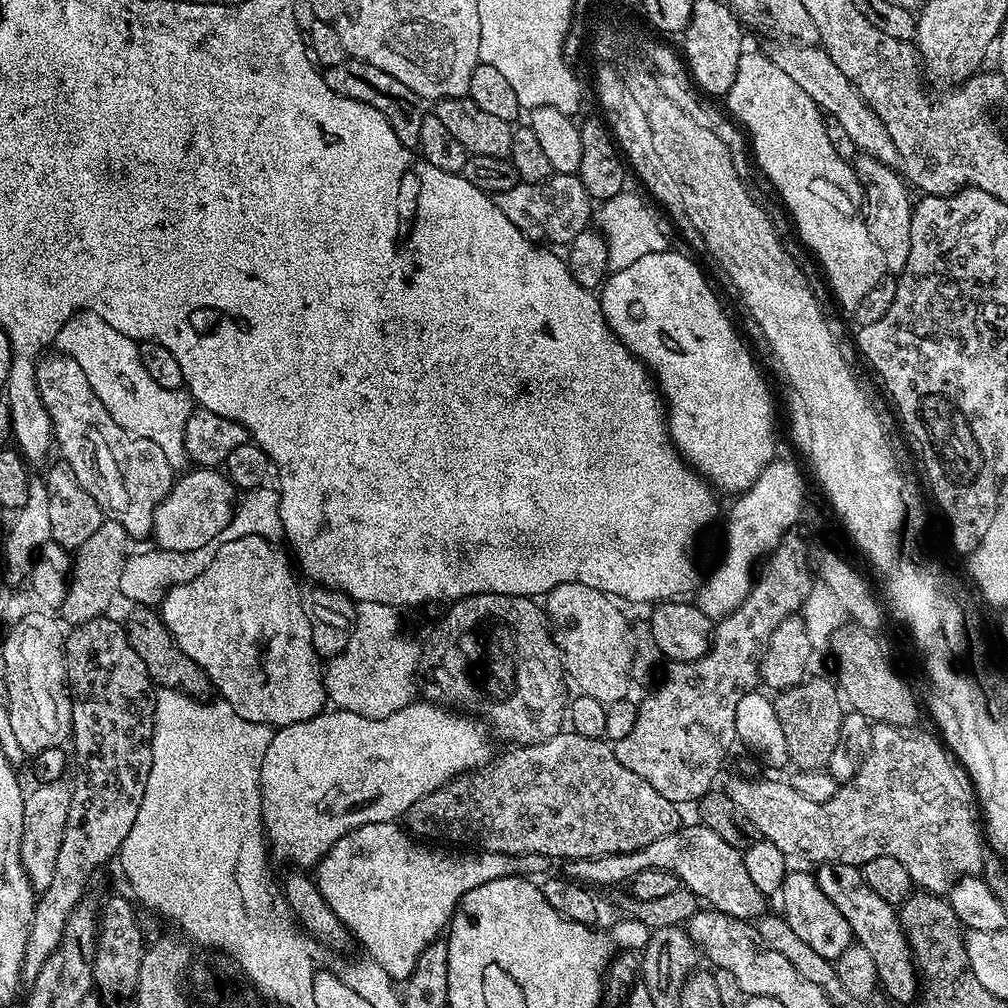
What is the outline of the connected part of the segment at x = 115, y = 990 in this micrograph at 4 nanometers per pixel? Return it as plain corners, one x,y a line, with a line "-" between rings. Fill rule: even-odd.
125,896
110,897
98,912
98,935
92,979
95,987
101,988
108,996
131,997
135,993
138,970
146,947
146,939
144,940
140,934
140,924
136,921
135,910
132,909
133,901

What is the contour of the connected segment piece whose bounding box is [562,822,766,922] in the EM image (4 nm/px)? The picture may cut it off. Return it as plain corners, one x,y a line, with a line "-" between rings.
693,822
689,826
681,826
674,834
666,834
666,838
658,838
658,842
650,842
650,846
646,846
642,850
634,850
626,854
602,854
594,858
574,858
573,860
563,861
563,875
567,879
575,880
577,884
585,886
593,886
597,884
600,888
606,888
610,884
620,884
631,881
634,874
638,874
638,870
646,870
647,868
657,868
658,870
666,870
672,872
680,880
683,887
689,888
701,901
704,900
709,909
721,912
722,914
730,914
739,920
755,921
757,918
765,915
766,898
762,894
762,890
758,890
758,886
754,886
754,882
750,878
750,873
746,871
746,862
744,861
743,851
734,846
730,846
730,842
724,841
718,834
714,834
714,830
710,830
706,825

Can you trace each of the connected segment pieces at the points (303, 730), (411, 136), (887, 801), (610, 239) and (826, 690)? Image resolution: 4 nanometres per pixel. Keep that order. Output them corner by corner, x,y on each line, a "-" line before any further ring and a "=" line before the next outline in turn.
423,698
417,699
402,709
394,711
386,718
366,718
361,714
354,714
341,710
325,710
320,715
310,718
301,724
291,724
285,728
275,729
272,733
272,741
262,758
260,767
260,779
262,781
262,815
264,817
264,831
267,843
271,851
281,856
284,860
293,860
295,867
300,870
308,870
319,864
322,857
336,845
338,838
350,834
350,830
361,828
367,824
386,822
387,824
399,821
418,798
430,794
434,790
442,788
448,780
460,776
464,772
471,772
473,768
481,768
493,759
492,740
490,729
483,720
472,714
465,714
460,710
449,710
436,702
429,702
=
346,58
338,62
338,66
324,68
322,72
326,86
334,90
342,98
350,98
354,102
362,102
366,106
374,106
386,122
390,122
390,130
398,134
398,142
413,150
419,149
422,138
422,118
426,114
425,105
420,96
410,90
410,86
402,86
398,78
390,78
386,70
378,70
378,66
370,66
370,62
=
877,723
871,729
868,751
864,753
859,768
848,781
837,787
834,796
825,804
810,802
810,798
798,794
798,790
794,790
791,783
784,781
783,784
780,780
747,780
744,776
736,776
726,785
726,791
730,802
734,802
734,806
738,806
738,810
742,810
742,814
746,814
746,818
750,818
750,822
754,822
757,833
763,839
774,842
774,846
778,846
778,850
782,850
785,856
789,858
797,856
800,860
812,860
813,865
825,864
826,862
842,862
843,864
855,864
857,866
863,866
866,862
870,862
870,858
878,858
879,856
898,858
898,862
902,862
902,866
906,866
913,885
917,889
933,894
944,894
956,883
959,877
980,876
985,871
986,836
982,831
982,813
978,807
976,792
966,769
935,735
933,735
934,737
927,736
926,733
918,731
=
621,194
605,200
594,212
594,224
608,247
608,267
612,272
626,270
626,266
651,252
665,251
667,244
664,243
674,231
673,221
651,199
628,195
=
806,678
792,688
777,691
774,703
782,733
786,738
788,759
797,769
823,769
829,762
838,743
842,717
841,697
837,685
830,679
812,680

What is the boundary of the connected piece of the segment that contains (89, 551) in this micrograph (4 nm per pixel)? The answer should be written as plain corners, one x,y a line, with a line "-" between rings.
106,518
102,526
98,526
98,530
94,530
94,534
90,534
90,538
86,538
86,542
75,549
65,598
58,609
65,625
85,624
109,611
112,599
120,596
122,566
130,555
128,543
130,537
127,530
117,520

